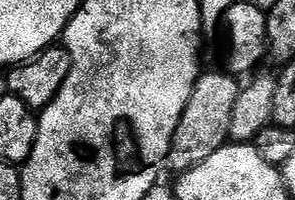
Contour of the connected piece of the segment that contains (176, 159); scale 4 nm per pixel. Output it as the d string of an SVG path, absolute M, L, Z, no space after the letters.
M224 70L208 71L198 75L195 89L187 101L187 109L183 109L183 117L175 129L167 160L168 170L173 170L173 173L195 169L195 165L207 161L211 153L230 142L231 113L235 109L235 101L239 97L242 84Z

